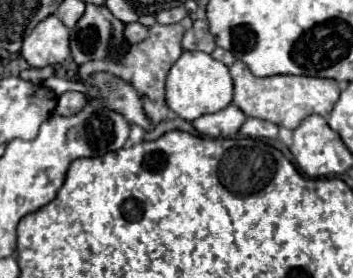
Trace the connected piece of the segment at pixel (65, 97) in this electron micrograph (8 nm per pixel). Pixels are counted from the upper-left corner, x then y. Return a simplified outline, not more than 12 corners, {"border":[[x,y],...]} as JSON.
{"border":[[76,91],[62,93],[56,115],[74,115],[86,105],[86,97]]}

